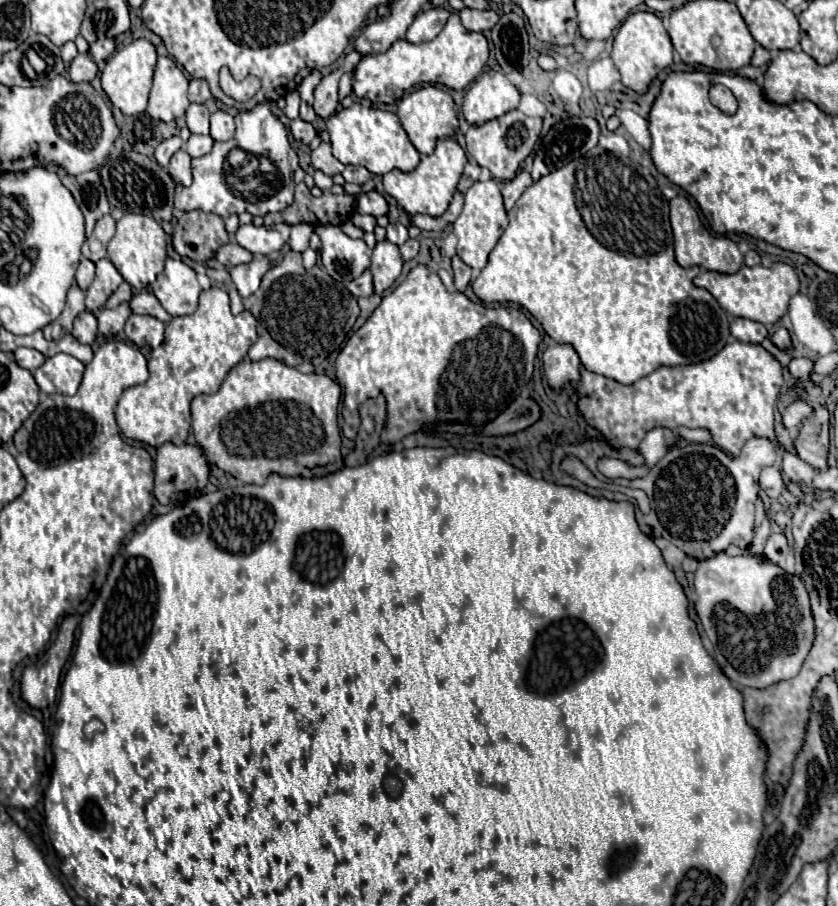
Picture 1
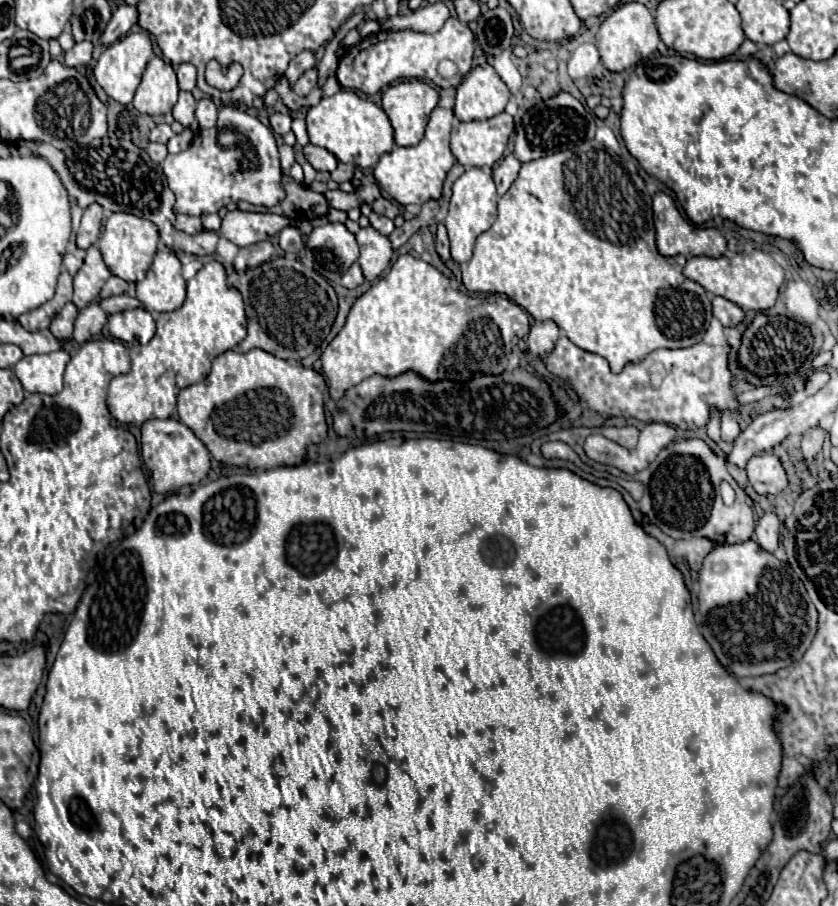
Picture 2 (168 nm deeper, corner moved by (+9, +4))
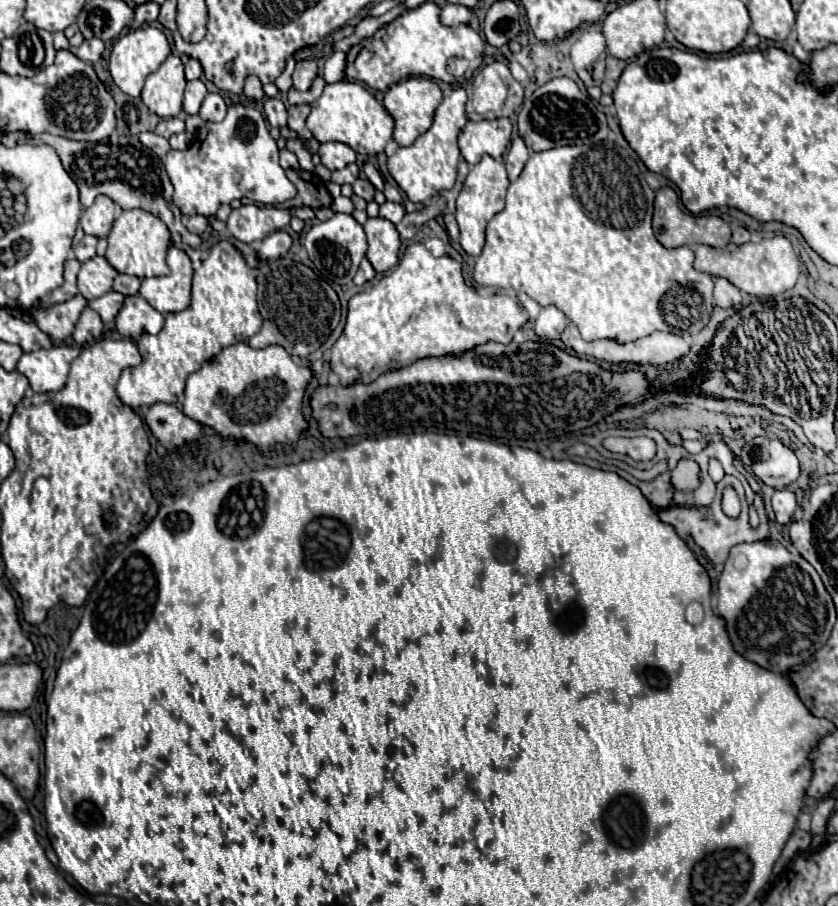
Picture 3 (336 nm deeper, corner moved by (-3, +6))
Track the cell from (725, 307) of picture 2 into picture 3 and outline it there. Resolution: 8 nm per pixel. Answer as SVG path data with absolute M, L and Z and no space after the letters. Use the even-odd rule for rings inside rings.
M716 278L714 304L720 308L740 308L742 306L742 292L736 286L732 286L726 278Z

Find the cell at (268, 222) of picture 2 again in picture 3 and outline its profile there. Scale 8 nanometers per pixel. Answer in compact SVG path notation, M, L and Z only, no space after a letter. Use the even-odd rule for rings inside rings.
M250 204L232 210L226 224L234 238L252 244L276 230L286 230L290 226L290 218L292 214L286 208L260 208Z

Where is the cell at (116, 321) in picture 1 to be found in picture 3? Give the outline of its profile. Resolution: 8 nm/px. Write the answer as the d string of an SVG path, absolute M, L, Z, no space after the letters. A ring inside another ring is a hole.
M84 308L76 328L74 328L74 334L72 338L76 340L76 344L86 344L86 342L92 342L92 340L98 340L104 332L104 322L100 318L100 314L96 314L96 310L92 308Z

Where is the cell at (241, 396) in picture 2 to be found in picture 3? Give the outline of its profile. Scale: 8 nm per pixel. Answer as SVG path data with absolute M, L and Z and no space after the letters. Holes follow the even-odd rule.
M238 342L226 346L198 372L188 376L182 410L192 420L210 426L222 438L230 438L236 444L250 442L260 452L266 452L276 444L298 442L300 434L308 428L302 400L312 376L312 370L294 364L282 346L254 350Z

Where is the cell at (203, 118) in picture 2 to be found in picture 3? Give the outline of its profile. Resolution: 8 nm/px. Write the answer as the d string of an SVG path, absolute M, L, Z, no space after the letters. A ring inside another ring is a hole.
M208 94L200 108L200 118L205 122L220 122L226 114L226 104L220 94Z

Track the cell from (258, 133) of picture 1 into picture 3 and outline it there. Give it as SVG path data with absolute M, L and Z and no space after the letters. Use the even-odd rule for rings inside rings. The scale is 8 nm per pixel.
M232 104L222 122L208 122L196 132L188 150L168 152L164 166L174 184L174 204L186 216L202 214L206 218L214 216L222 204L230 204L236 198L250 198L268 206L282 204L296 196L296 186L280 166L278 152L262 112Z

